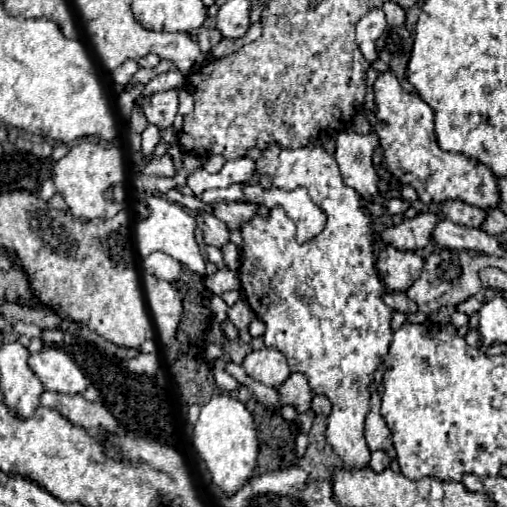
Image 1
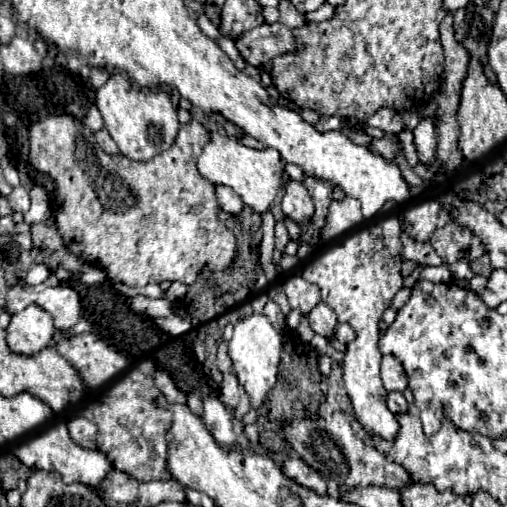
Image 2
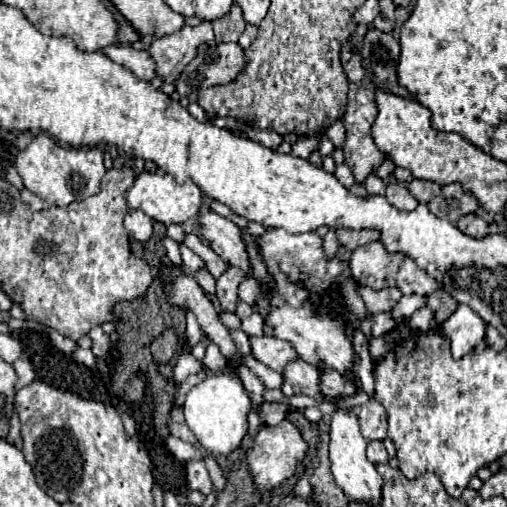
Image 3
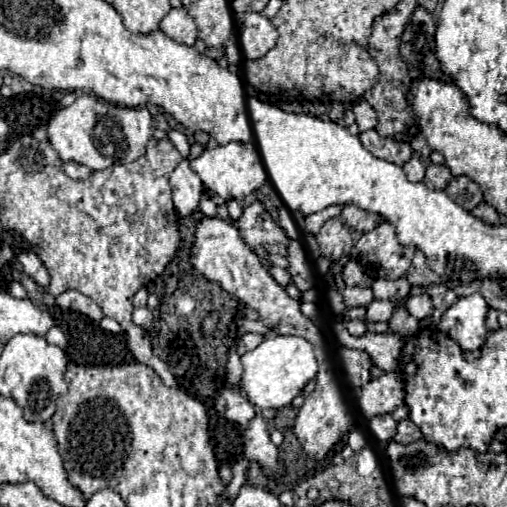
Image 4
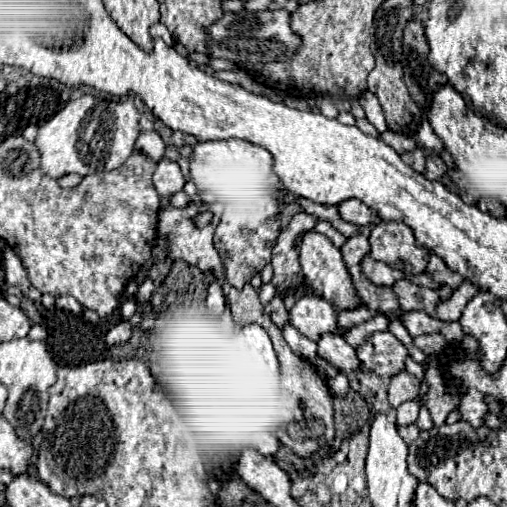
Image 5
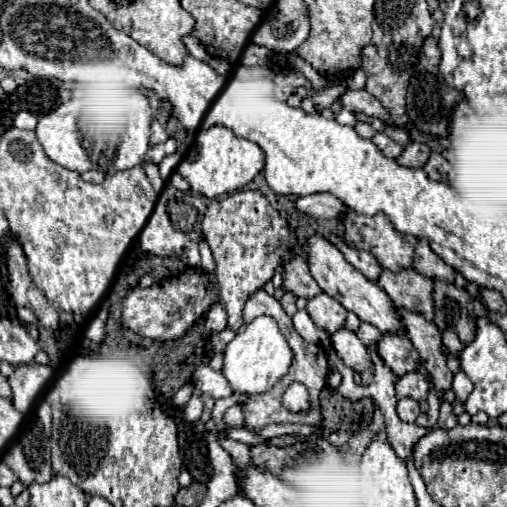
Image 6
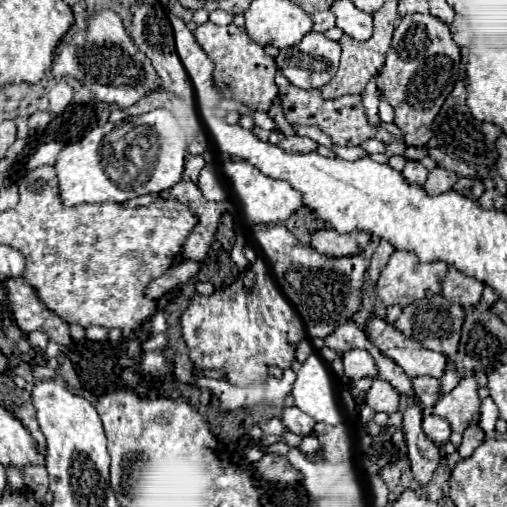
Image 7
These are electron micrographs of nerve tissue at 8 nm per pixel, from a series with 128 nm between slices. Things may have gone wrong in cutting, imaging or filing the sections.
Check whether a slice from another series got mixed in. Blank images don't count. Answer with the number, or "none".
none

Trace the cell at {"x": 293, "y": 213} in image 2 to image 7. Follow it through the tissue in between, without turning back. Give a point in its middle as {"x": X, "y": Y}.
{"x": 409, "y": 355}

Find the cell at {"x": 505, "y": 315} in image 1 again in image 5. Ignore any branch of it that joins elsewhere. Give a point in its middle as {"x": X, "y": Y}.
{"x": 483, "y": 319}

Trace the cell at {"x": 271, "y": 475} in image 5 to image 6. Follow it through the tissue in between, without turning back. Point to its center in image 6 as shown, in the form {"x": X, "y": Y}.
{"x": 283, "y": 500}

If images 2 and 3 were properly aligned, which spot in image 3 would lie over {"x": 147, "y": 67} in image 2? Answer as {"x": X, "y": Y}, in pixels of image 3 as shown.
{"x": 73, "y": 125}

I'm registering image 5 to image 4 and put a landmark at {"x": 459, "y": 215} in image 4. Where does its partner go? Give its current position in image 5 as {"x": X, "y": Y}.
{"x": 471, "y": 216}

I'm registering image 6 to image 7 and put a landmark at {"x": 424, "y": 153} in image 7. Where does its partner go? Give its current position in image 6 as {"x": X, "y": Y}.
{"x": 394, "y": 127}

